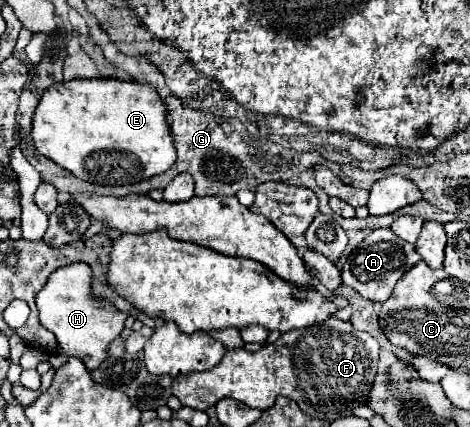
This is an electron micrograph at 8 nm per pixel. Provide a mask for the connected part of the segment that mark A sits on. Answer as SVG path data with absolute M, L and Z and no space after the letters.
M379 228L375 232L371 232L349 256L347 262L341 268L343 274L343 284L355 288L363 298L371 300L371 302L385 302L397 280L417 262L421 260L421 256L417 254L413 244L403 242L401 238L397 238L395 234L391 234L389 228Z

